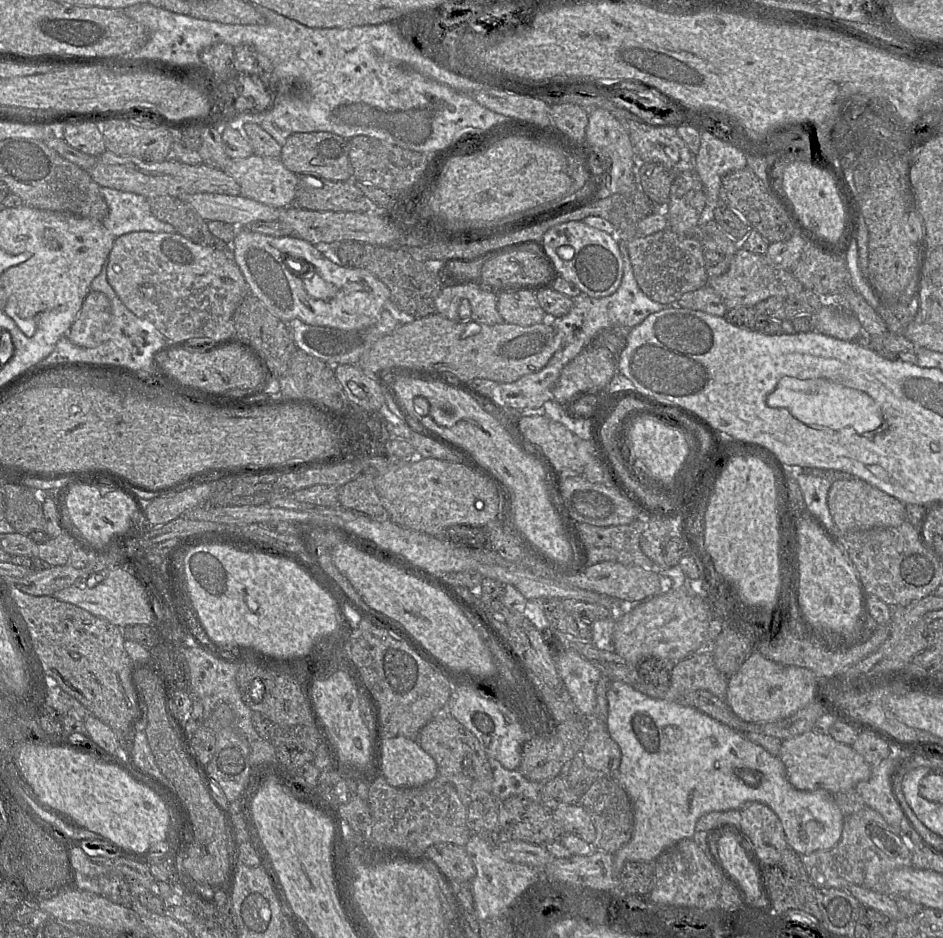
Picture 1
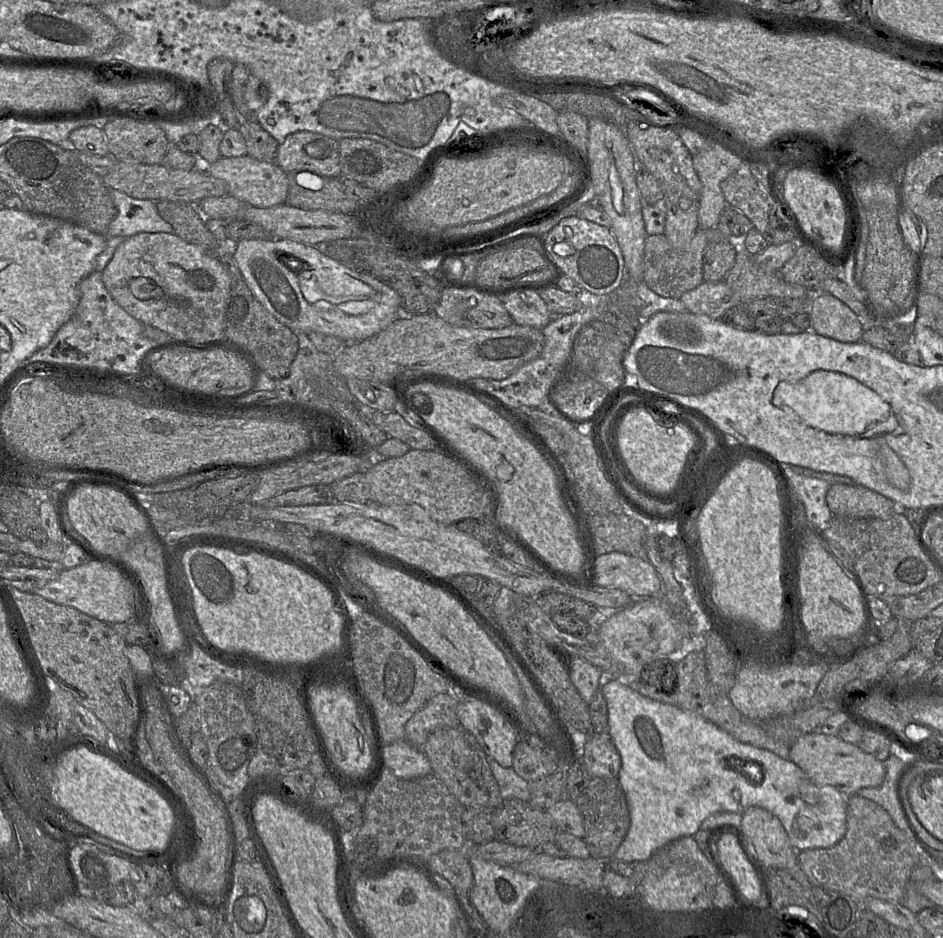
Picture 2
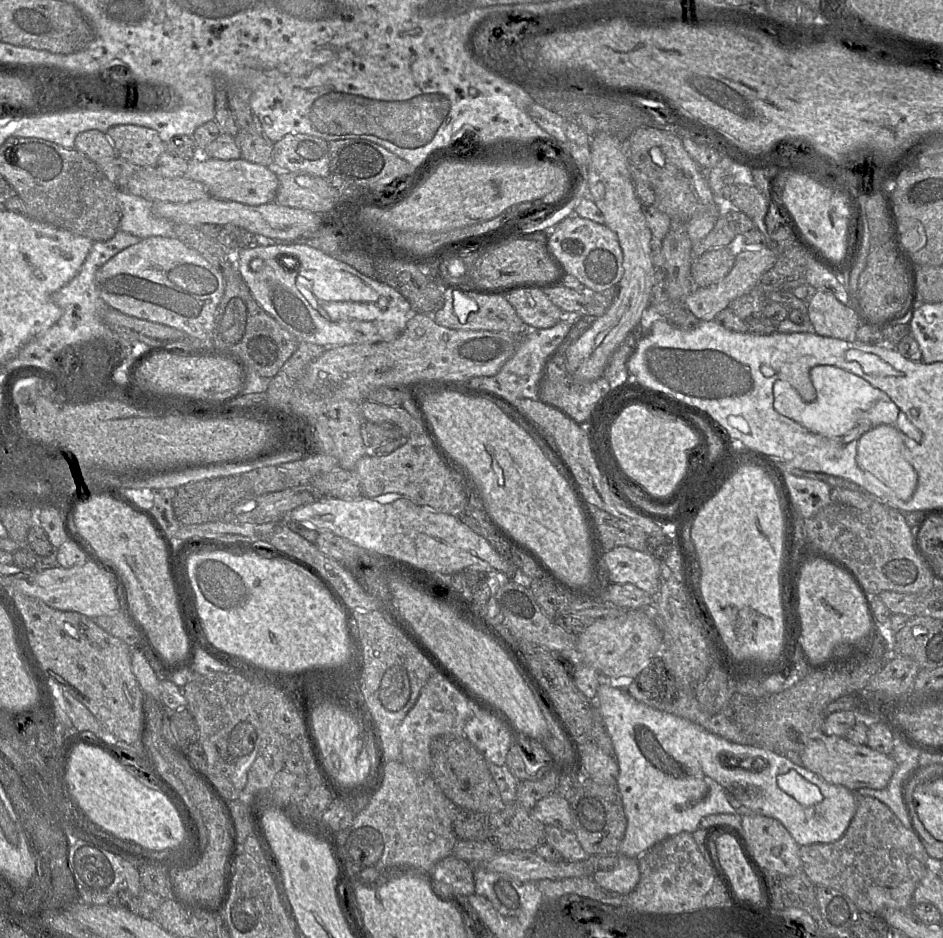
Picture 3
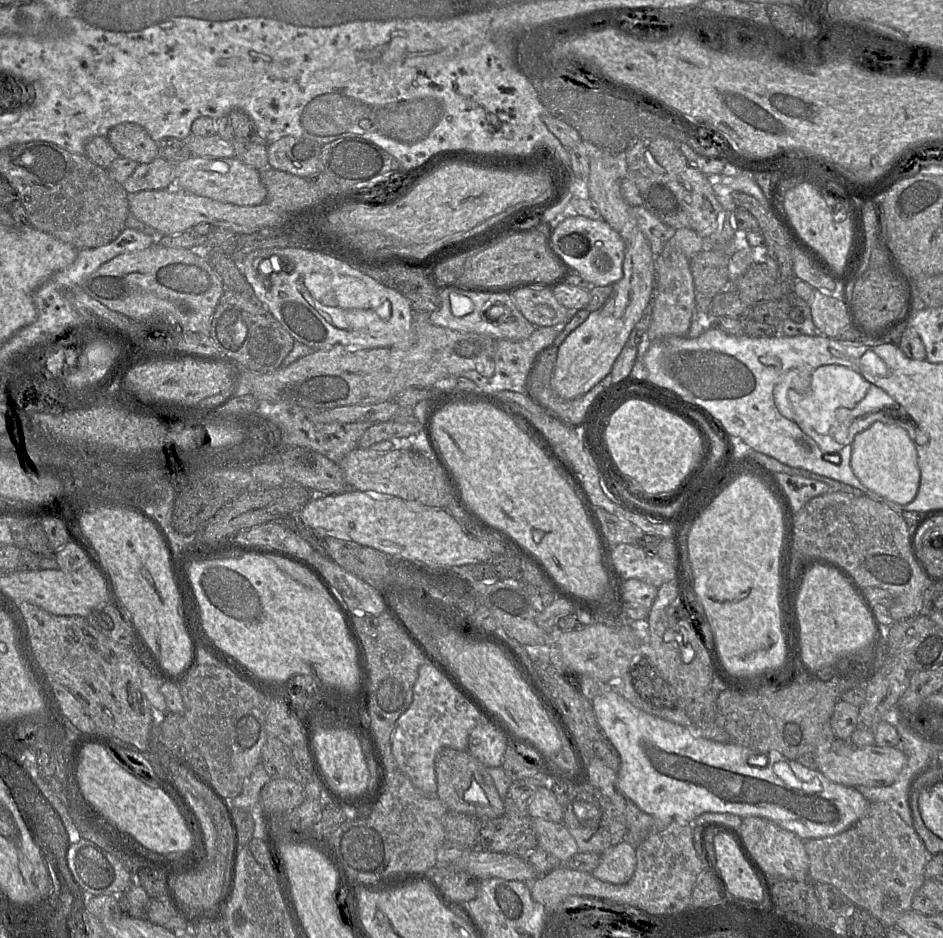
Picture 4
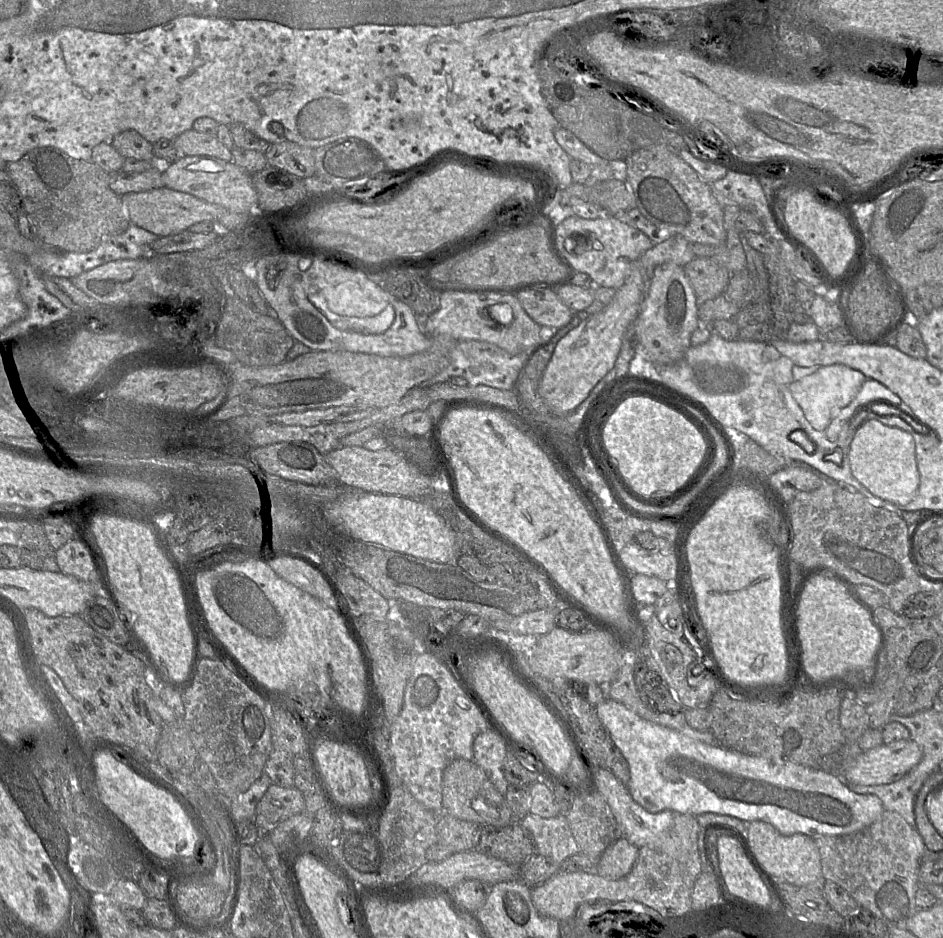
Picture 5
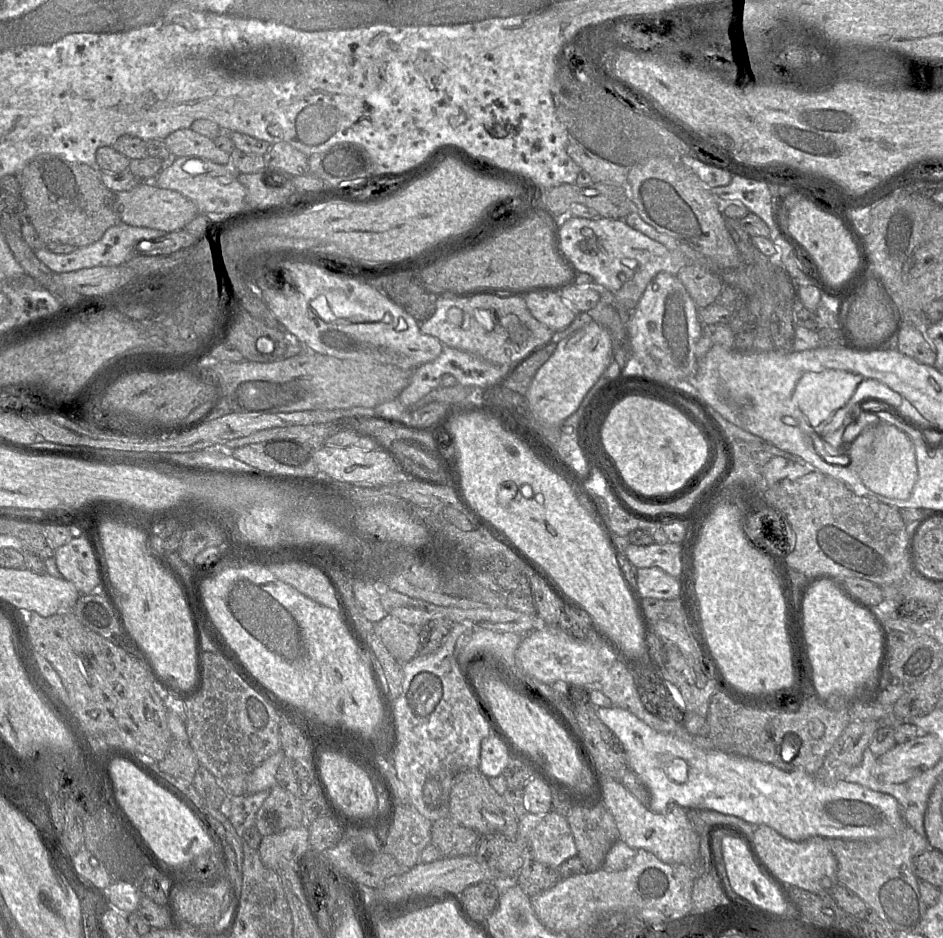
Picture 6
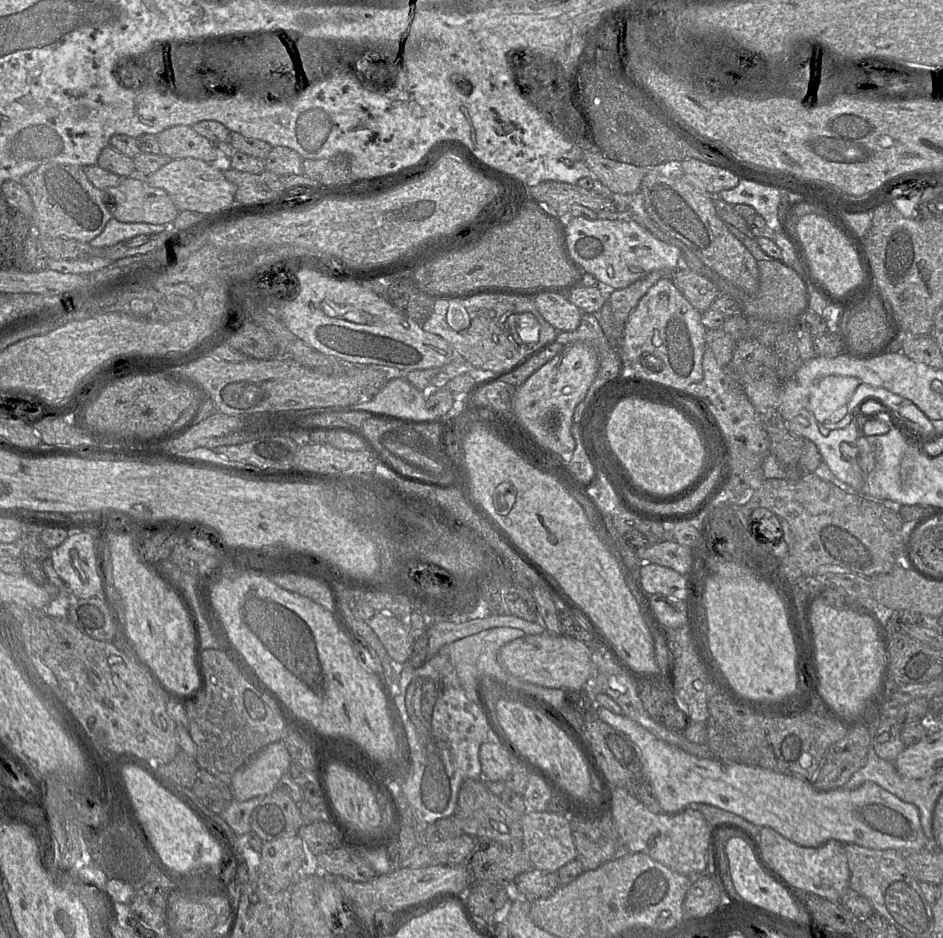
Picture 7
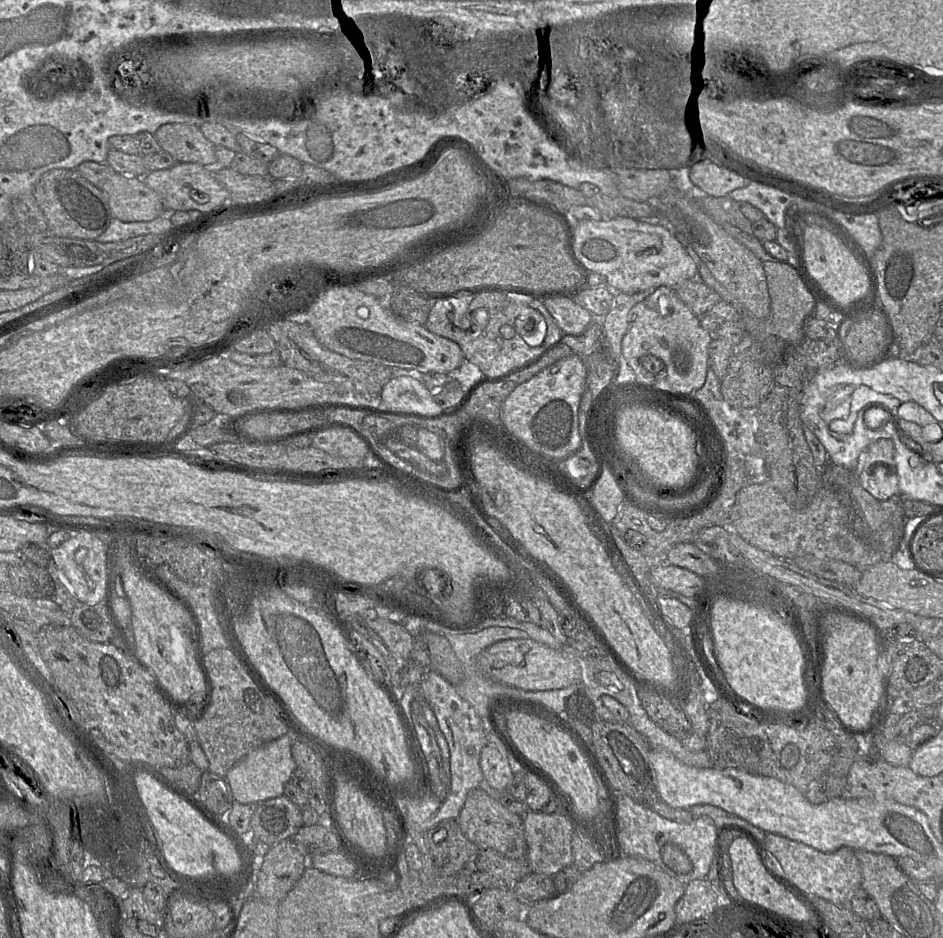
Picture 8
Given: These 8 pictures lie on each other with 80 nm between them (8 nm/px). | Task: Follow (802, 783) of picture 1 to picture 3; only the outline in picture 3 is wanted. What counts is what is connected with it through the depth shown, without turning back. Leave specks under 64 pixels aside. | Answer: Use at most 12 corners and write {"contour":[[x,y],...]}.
{"contour":[[822,734],[803,767],[852,792],[885,788],[892,755]]}

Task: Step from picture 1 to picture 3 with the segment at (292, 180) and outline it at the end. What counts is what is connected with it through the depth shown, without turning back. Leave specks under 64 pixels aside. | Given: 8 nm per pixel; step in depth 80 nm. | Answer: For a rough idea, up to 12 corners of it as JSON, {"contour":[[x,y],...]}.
{"contour":[[197,157],[185,177],[212,197],[274,201],[276,169],[242,158]]}

